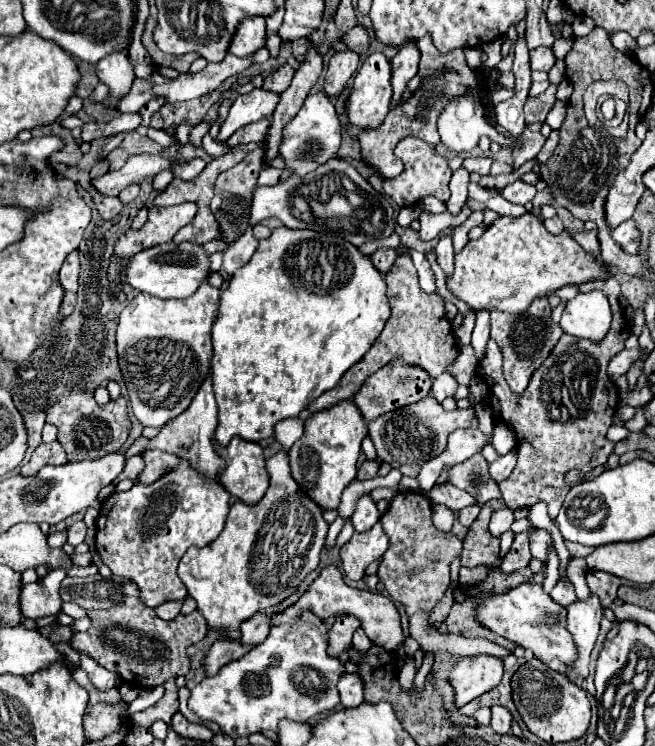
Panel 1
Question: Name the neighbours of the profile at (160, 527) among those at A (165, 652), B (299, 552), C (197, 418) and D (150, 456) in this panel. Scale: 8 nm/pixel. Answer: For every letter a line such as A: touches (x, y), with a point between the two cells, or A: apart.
A: touches (138, 592)
B: touches (198, 547)
C: touches (197, 468)
D: touches (161, 476)

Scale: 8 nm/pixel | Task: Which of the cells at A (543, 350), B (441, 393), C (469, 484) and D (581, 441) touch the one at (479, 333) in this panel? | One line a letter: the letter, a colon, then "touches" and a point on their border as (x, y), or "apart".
A: touches (490, 325)
B: apart
C: apart
D: touches (485, 349)

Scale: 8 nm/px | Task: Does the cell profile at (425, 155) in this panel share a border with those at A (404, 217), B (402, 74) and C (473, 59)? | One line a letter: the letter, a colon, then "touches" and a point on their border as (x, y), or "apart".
A: touches (408, 205)
B: apart
C: apart

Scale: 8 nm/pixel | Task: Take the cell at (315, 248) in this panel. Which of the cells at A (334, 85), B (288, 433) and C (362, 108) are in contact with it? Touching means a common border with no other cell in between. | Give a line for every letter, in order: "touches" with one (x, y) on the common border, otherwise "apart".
A: apart
B: touches (280, 421)
C: apart

